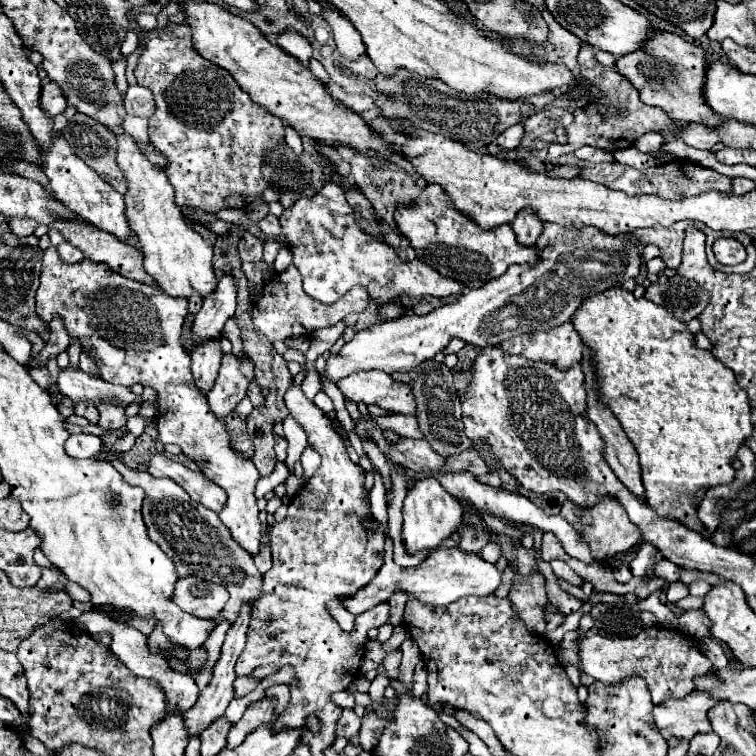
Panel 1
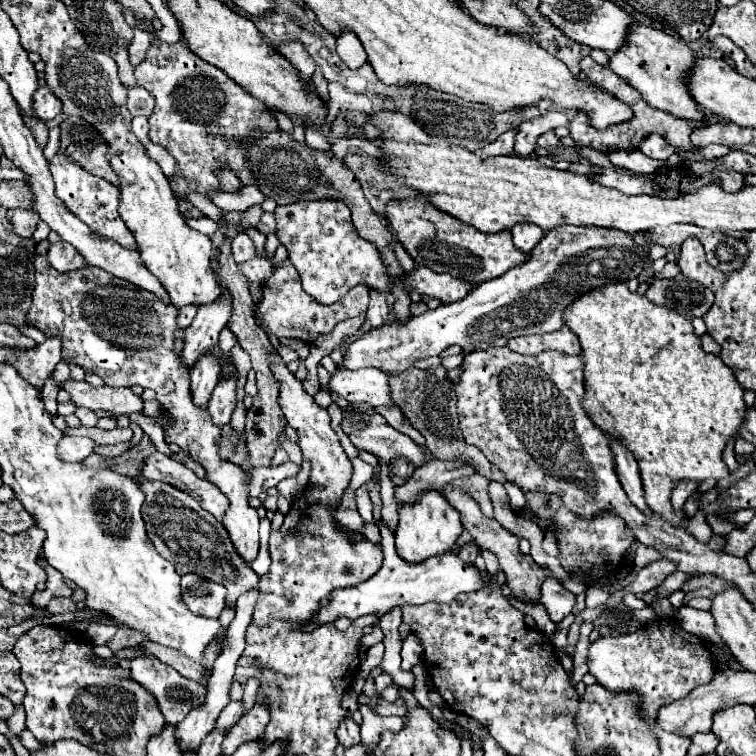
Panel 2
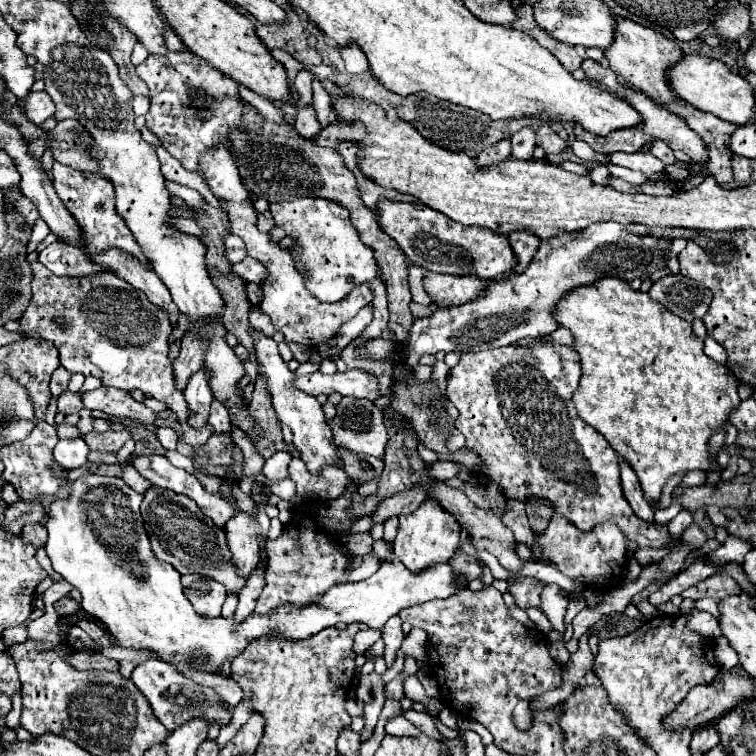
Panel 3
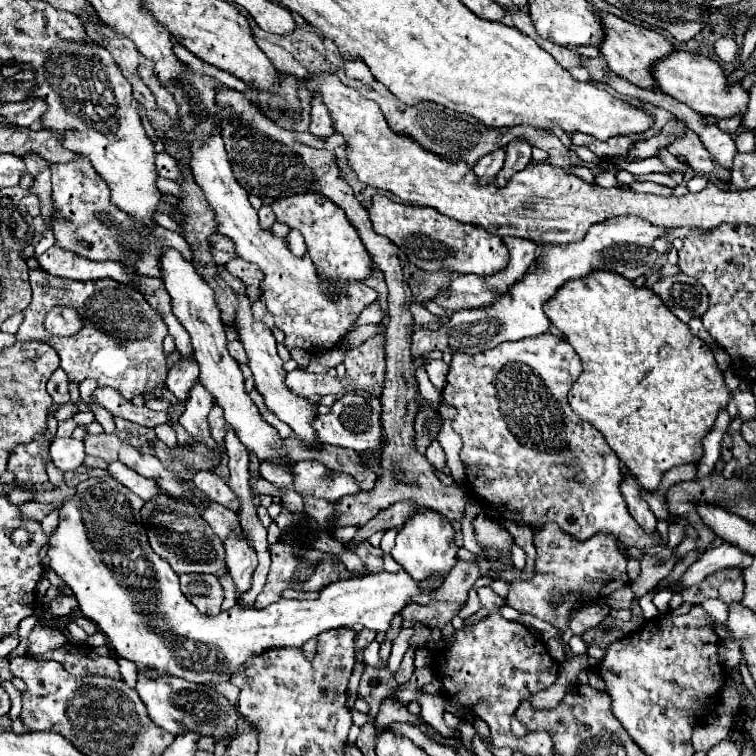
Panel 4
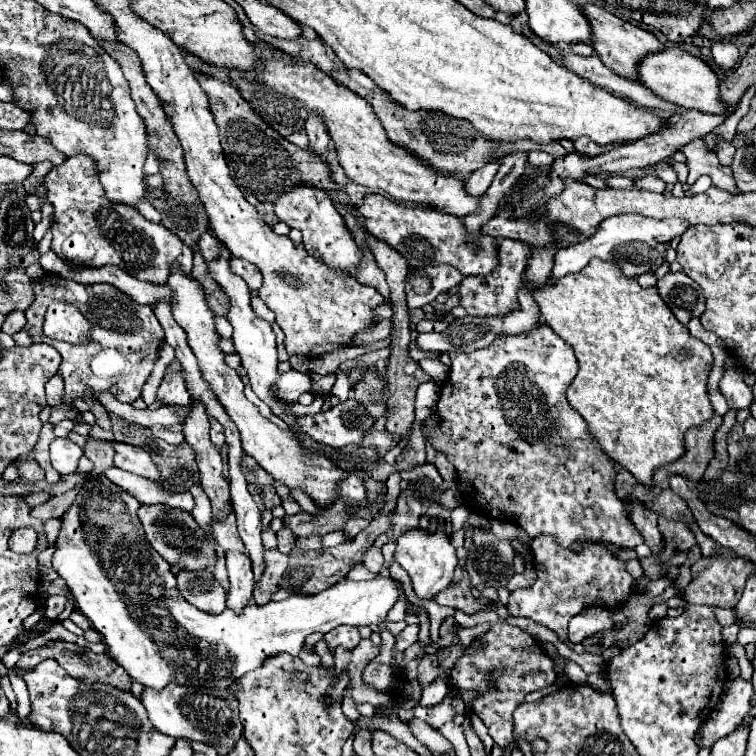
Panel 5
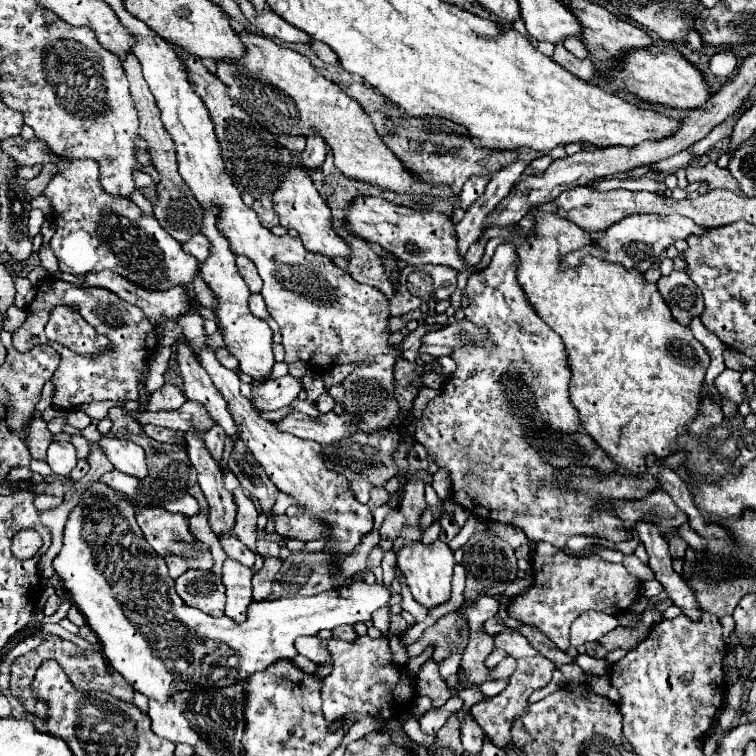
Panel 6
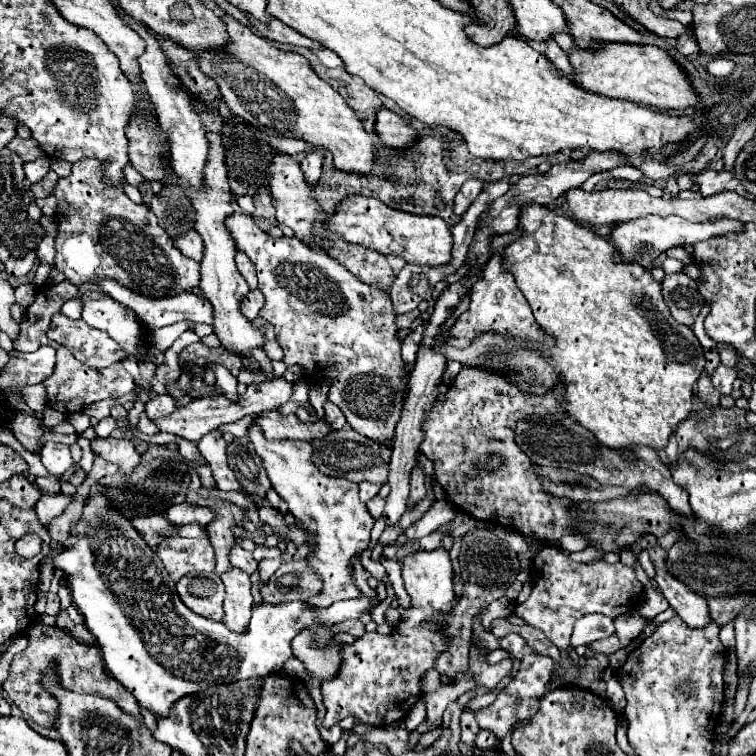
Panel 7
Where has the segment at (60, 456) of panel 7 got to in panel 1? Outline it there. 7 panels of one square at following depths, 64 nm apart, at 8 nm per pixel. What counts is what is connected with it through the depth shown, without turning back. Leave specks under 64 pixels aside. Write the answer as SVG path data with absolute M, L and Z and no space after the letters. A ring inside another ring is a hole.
M72 434L66 444L66 452L72 458L92 458L102 450L102 440L88 434Z

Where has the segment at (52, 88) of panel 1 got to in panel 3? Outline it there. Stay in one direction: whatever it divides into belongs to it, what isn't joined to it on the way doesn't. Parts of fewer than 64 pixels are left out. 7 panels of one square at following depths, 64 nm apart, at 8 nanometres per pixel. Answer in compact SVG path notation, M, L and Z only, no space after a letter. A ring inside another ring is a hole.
M30 92L28 98L18 100L18 108L26 114L26 118L34 124L42 124L46 118L52 118L54 114L54 104L46 96L46 92Z

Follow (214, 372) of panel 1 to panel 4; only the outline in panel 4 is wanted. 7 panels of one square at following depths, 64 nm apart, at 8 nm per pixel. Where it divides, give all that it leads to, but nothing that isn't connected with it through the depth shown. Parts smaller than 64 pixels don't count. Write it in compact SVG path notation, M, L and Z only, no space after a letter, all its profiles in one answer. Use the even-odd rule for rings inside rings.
M196 382L194 388L190 390L190 398L186 400L186 410L184 410L184 414L180 416L178 422L194 438L194 442L206 444L210 450L216 450L218 444L212 440L210 426L208 426L208 420L206 420L212 404L214 404L214 400L208 394L208 390L200 382Z

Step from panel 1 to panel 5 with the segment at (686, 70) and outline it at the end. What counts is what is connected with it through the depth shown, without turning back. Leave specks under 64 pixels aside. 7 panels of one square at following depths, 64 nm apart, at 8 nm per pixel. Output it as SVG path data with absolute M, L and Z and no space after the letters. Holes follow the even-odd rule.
M596 4L580 6L580 10L584 14L588 14L588 22L592 24L592 48L598 54L598 58L602 60L602 64L606 64L612 72L616 72L628 80L636 80L636 66L646 54L664 50L664 44L652 32L642 30L634 24L628 24Z

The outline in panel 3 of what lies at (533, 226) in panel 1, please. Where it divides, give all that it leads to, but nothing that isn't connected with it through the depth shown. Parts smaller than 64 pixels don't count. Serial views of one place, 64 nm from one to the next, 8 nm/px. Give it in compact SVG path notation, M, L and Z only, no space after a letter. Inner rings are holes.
M528 230L526 232L512 232L508 236L508 242L512 244L512 252L516 256L516 268L512 272L524 272L528 264L532 262L532 256L536 254L536 248L540 246L538 236L532 236Z

